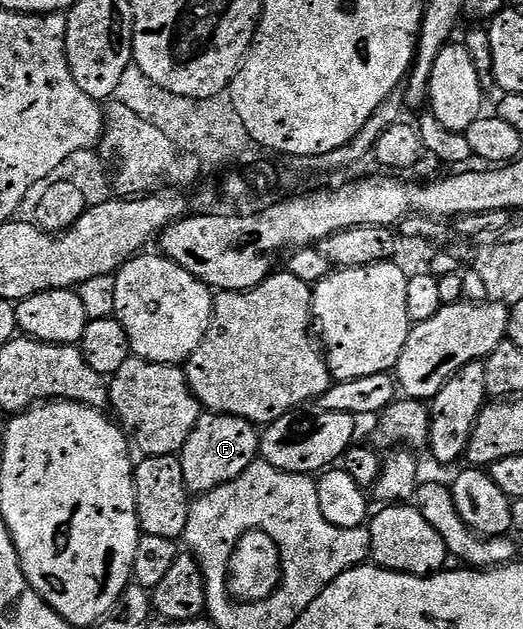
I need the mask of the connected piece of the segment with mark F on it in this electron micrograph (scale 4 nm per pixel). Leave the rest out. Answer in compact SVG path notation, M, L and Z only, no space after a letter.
M211 411L197 419L195 430L191 430L179 453L185 485L193 494L210 492L239 478L239 474L243 474L258 456L259 432L250 420Z

